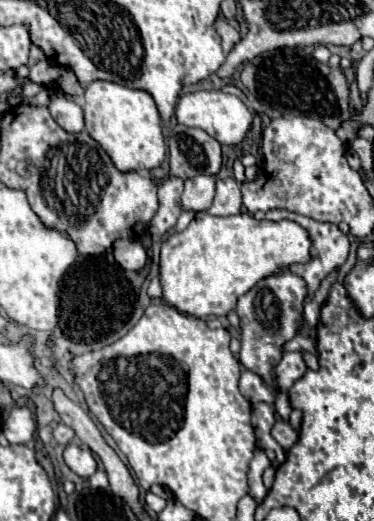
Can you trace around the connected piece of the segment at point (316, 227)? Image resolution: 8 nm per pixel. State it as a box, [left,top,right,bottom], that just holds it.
[266,210,350,300]

